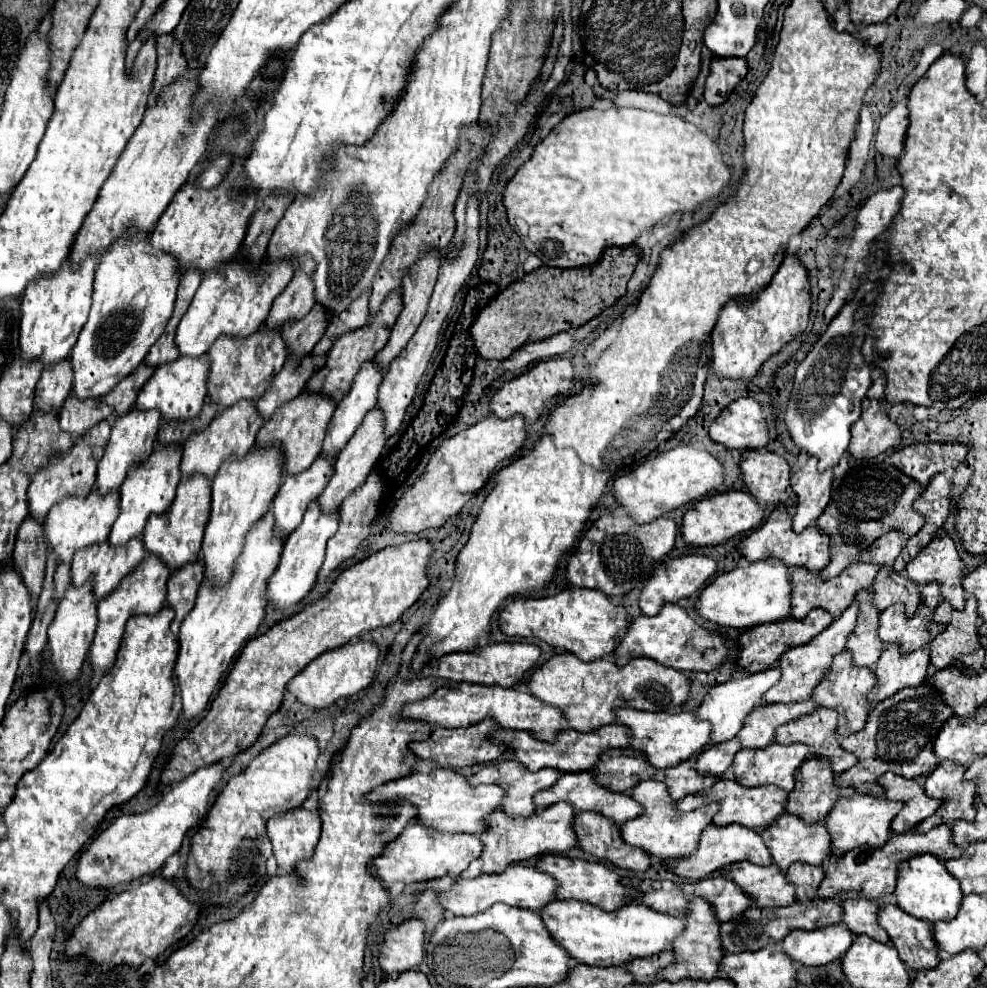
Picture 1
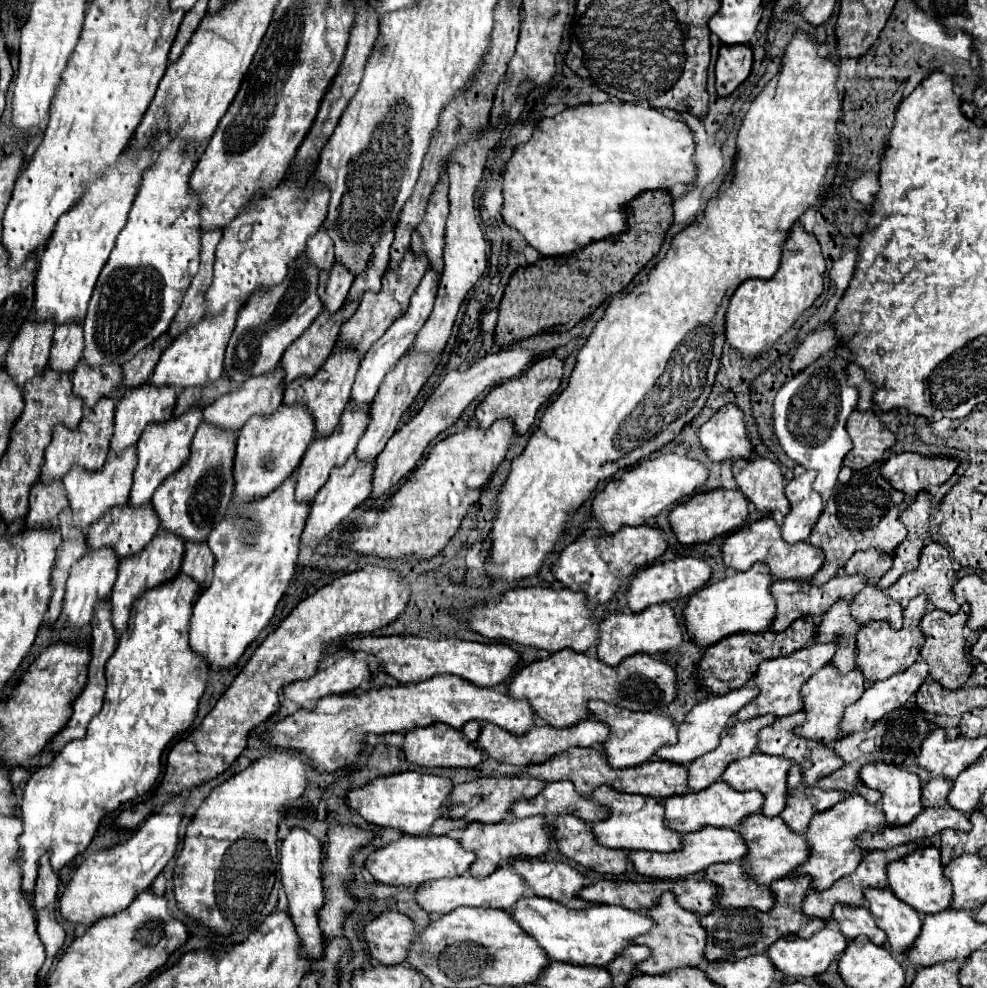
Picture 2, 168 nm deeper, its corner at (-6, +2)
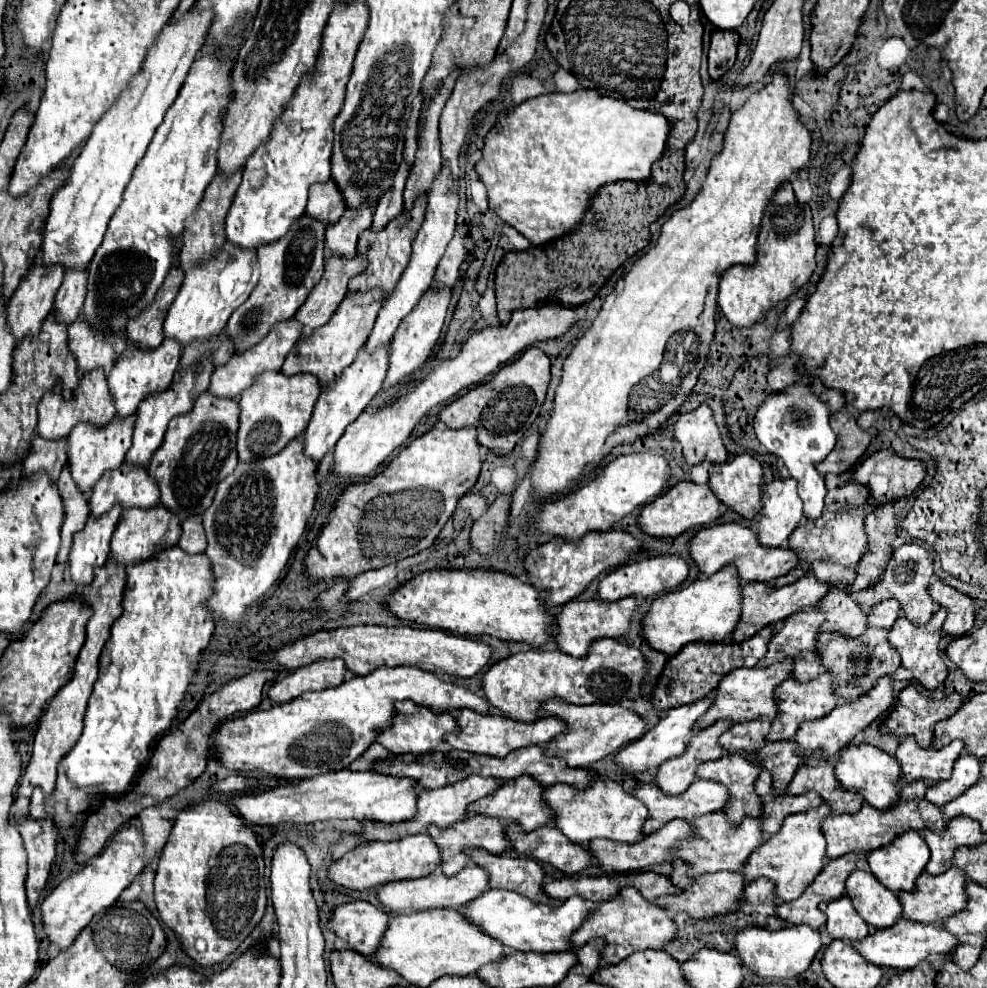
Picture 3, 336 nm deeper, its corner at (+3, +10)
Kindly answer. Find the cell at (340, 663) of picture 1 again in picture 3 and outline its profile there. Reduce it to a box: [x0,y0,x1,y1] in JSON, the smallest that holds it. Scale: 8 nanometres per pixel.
[269,659,347,703]

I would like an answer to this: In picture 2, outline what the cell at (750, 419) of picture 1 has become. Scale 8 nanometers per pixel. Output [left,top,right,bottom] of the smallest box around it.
[698,405,752,461]

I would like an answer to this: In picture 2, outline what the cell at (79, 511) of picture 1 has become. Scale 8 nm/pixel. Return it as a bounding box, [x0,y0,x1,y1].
[64,447,136,529]

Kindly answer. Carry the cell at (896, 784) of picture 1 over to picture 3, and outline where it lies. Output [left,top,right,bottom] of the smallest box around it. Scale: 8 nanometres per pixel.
[835,743,903,809]

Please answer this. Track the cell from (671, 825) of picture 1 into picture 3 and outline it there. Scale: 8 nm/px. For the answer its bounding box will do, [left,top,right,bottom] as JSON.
[543,779,647,845]

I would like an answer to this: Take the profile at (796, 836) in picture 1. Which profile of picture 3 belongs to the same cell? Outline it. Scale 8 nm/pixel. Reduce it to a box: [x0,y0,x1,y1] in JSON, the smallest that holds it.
[673,811,765,875]

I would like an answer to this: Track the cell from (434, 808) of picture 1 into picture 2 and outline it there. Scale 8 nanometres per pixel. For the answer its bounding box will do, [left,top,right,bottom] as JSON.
[346,771,480,835]

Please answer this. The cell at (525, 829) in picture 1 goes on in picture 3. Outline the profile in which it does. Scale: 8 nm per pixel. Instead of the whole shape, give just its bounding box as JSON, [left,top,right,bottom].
[427,815,511,875]

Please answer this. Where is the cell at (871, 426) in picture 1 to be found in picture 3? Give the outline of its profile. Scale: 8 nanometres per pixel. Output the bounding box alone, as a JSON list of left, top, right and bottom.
[819,409,871,473]

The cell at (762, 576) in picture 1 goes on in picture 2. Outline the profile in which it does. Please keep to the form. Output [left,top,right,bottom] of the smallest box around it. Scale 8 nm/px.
[682,563,776,647]

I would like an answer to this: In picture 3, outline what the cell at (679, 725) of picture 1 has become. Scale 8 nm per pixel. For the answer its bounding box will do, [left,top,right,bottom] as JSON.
[543,699,645,767]

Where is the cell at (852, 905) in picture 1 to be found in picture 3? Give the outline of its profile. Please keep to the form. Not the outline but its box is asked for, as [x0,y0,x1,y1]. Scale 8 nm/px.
[819,895,869,943]

